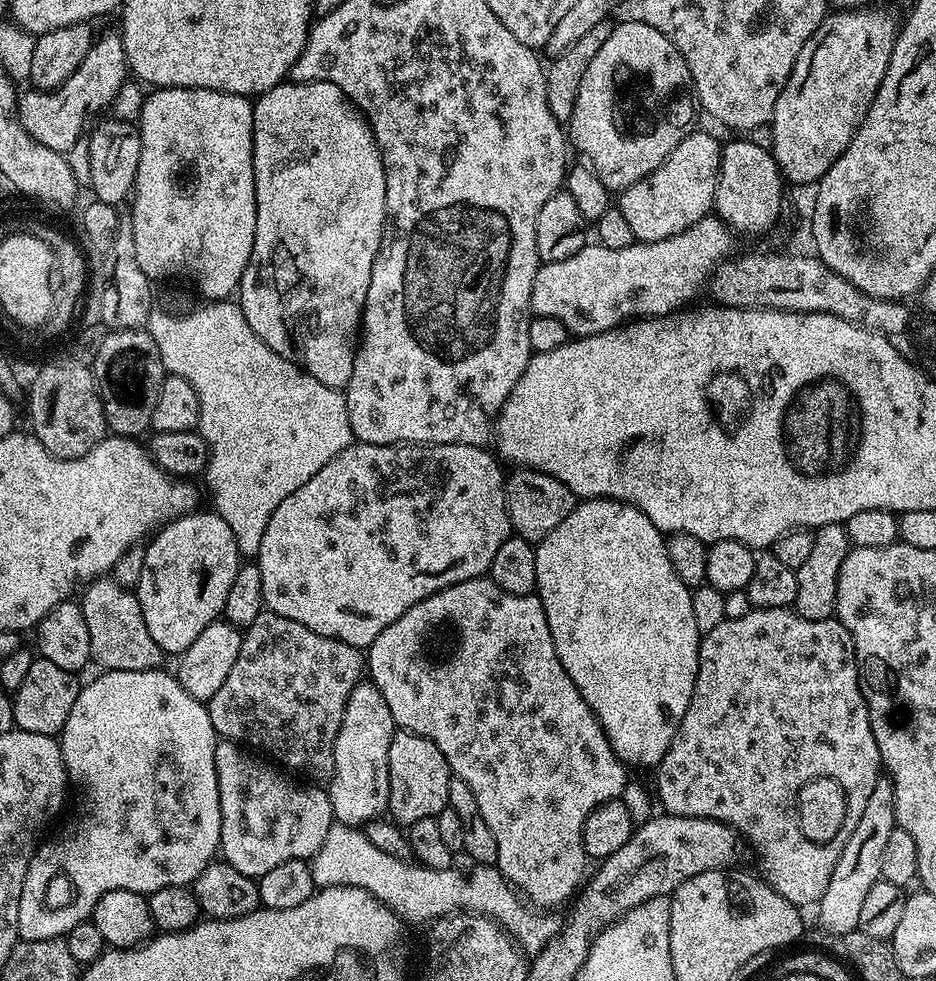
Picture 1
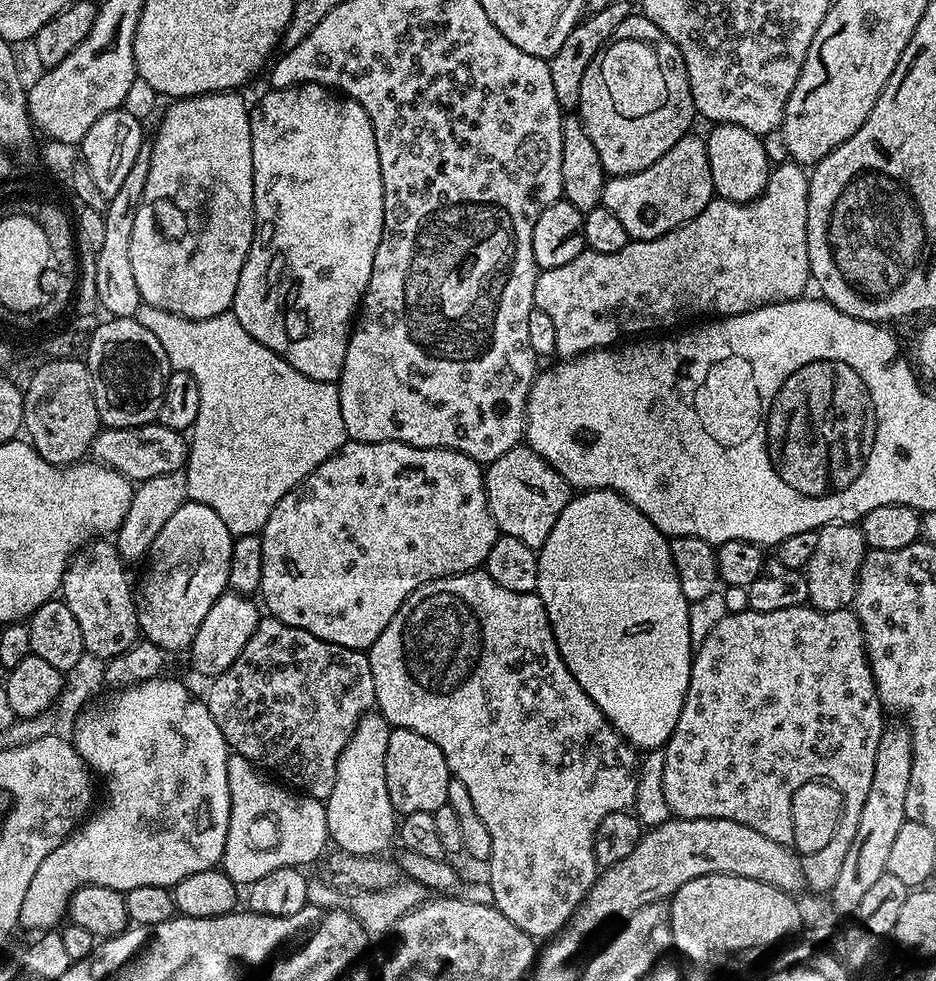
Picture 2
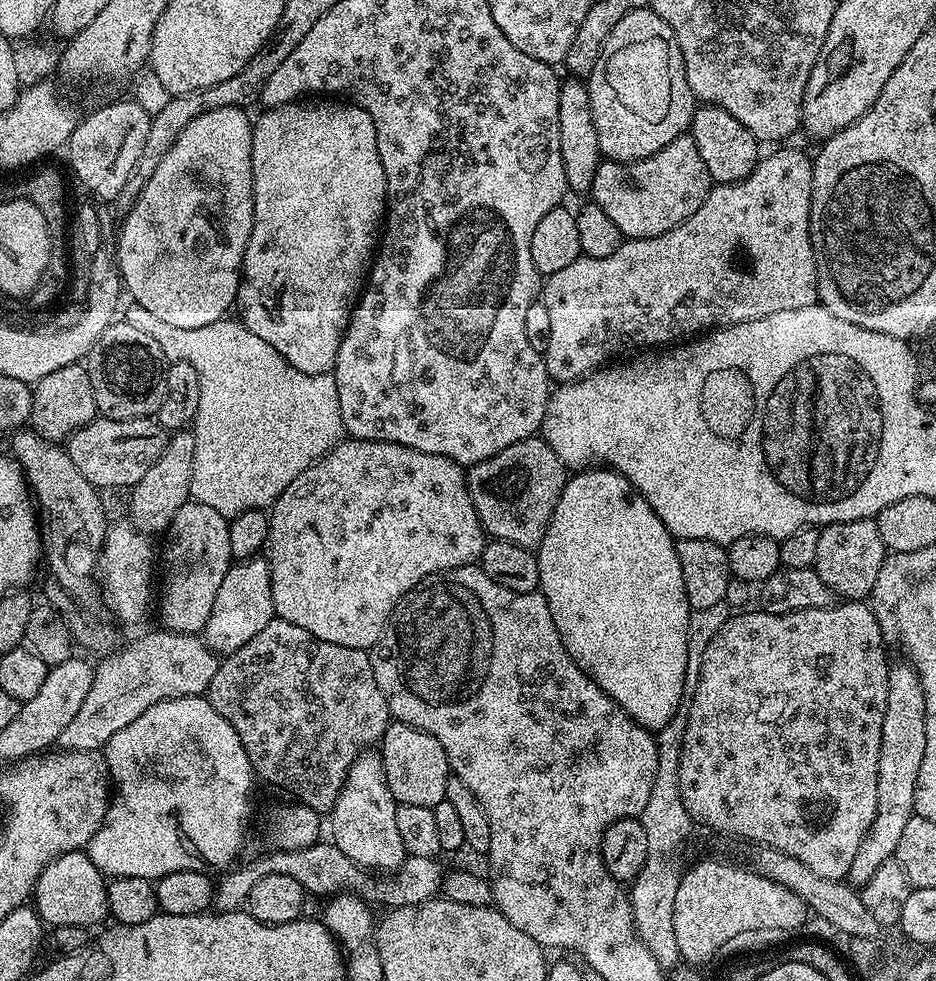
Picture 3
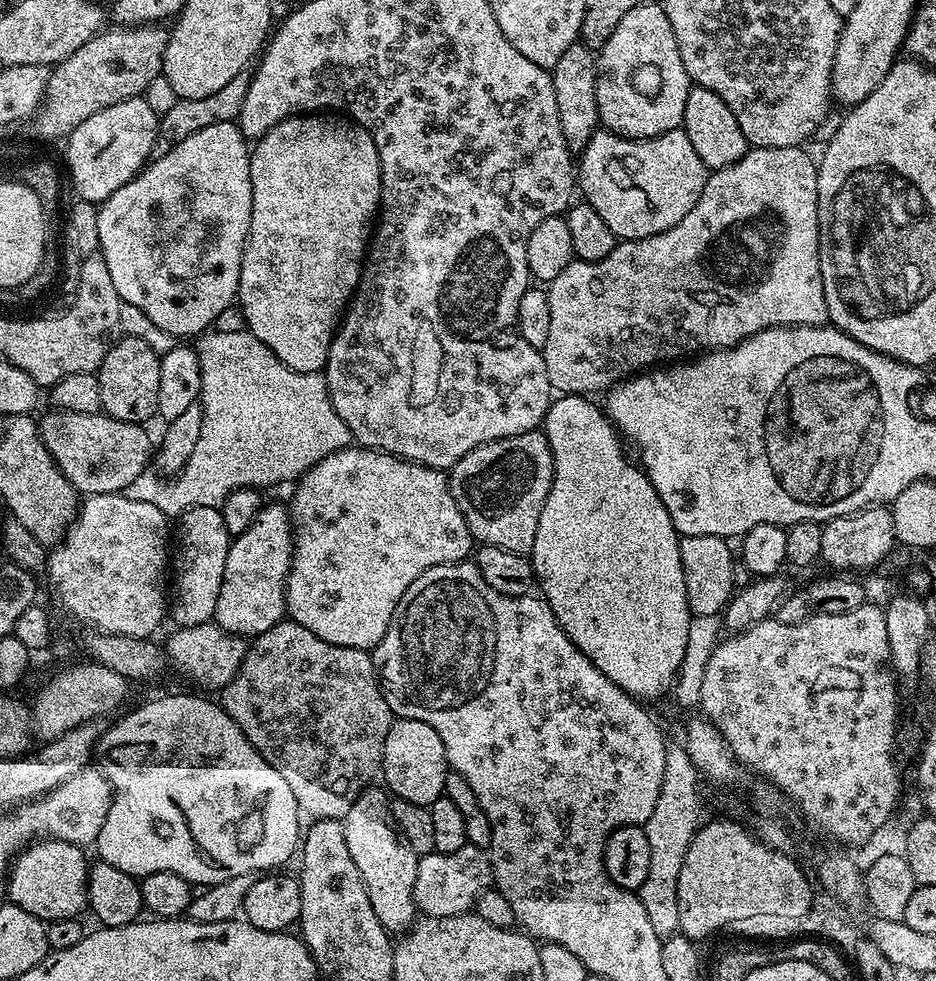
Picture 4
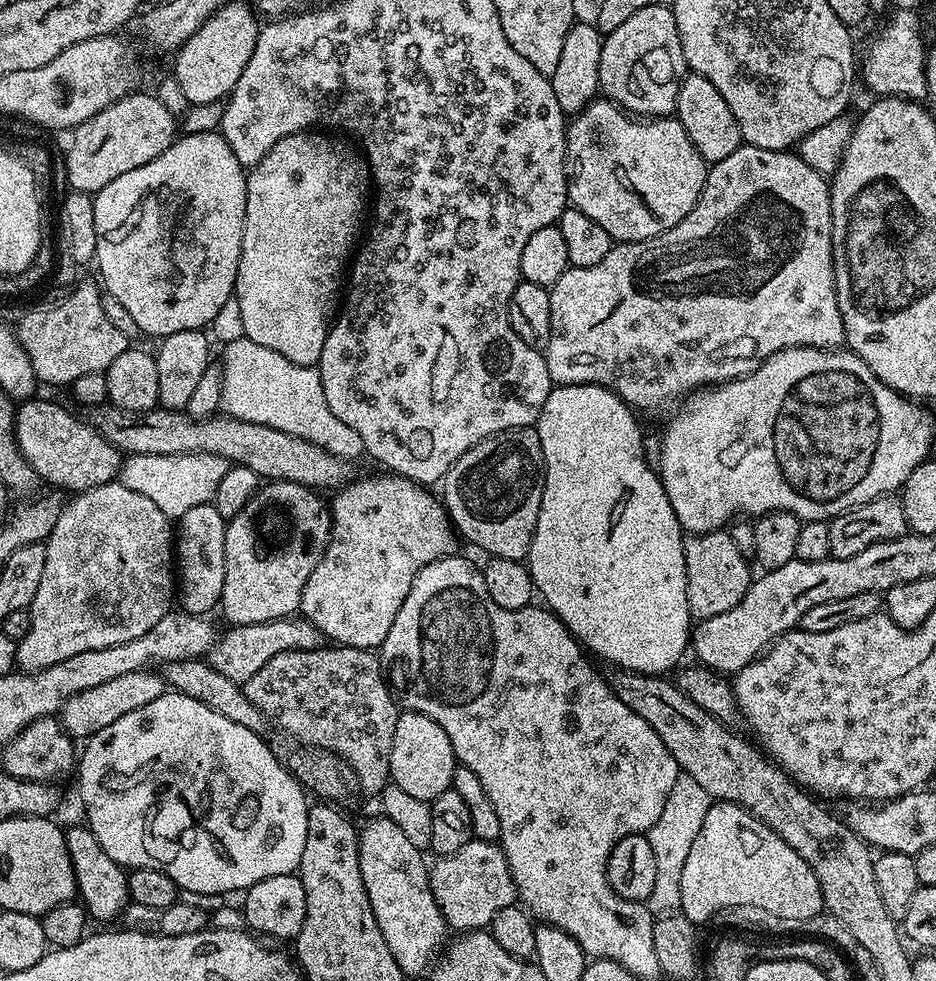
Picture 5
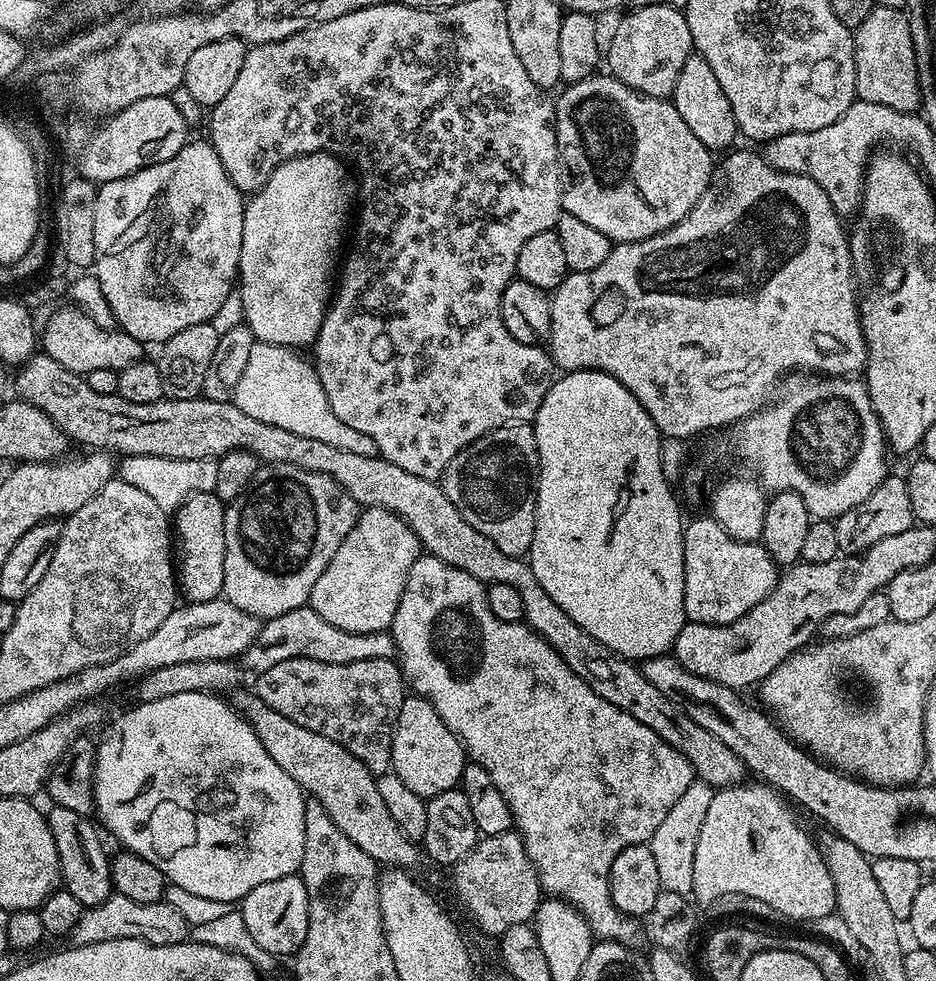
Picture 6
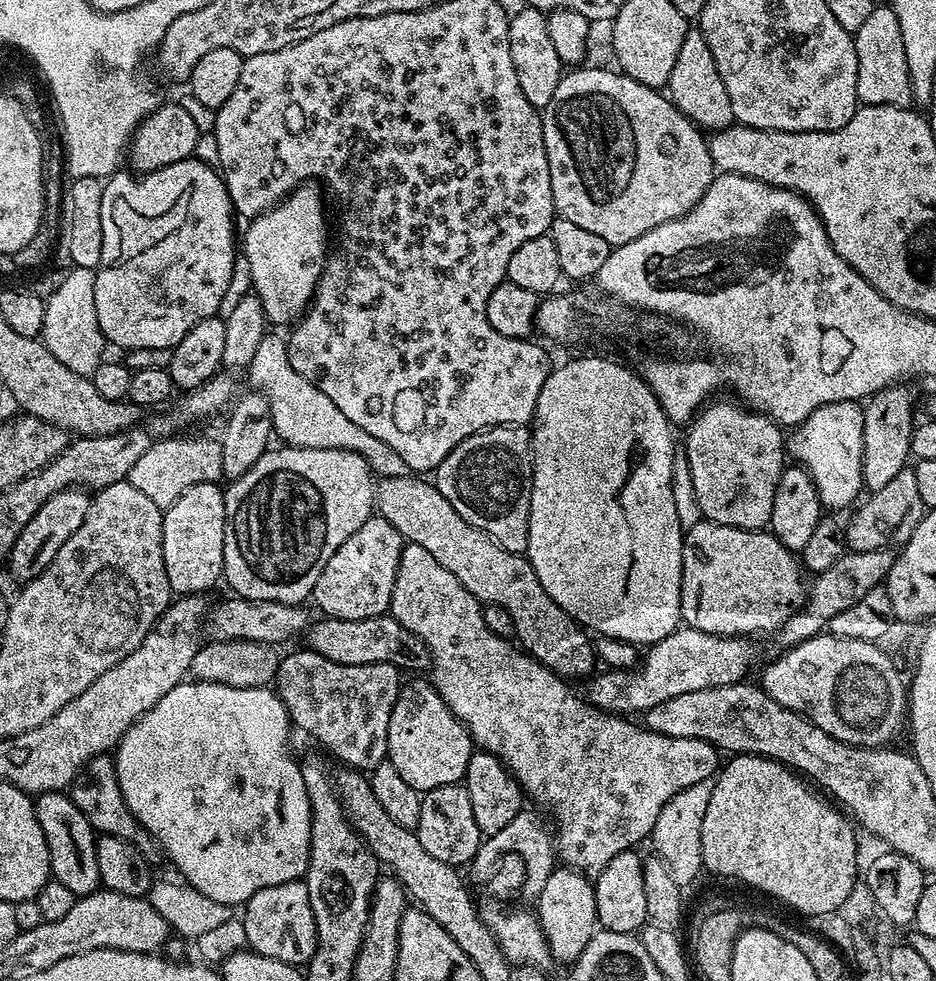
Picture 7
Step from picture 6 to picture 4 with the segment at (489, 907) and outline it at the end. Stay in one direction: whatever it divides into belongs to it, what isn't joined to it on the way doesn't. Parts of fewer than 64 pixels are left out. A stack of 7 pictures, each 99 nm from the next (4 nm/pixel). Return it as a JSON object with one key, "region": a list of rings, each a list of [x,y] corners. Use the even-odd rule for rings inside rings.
{"region":[[[464,844],[454,854],[431,852],[418,859],[418,874],[414,878],[412,897],[424,916],[462,916],[476,907],[476,899],[493,887],[489,857],[473,844]]]}

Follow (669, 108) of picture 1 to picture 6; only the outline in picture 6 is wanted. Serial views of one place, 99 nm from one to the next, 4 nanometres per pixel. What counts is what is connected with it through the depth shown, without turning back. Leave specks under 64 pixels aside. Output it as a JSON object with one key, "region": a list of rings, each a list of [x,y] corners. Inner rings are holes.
{"region":[[[670,6],[632,8],[629,13],[613,30],[612,41],[609,44],[607,41],[607,71],[644,96],[671,97],[682,62],[686,62],[686,58],[694,52],[690,26],[686,26],[684,13]]]}

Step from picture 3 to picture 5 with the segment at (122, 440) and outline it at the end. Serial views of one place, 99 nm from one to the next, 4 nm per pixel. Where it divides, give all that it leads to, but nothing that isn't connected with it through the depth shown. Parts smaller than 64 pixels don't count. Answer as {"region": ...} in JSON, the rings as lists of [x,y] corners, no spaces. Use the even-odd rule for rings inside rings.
{"region":[[[33,398],[25,400],[16,410],[16,441],[30,466],[35,470],[37,477],[56,488],[65,488],[68,494],[79,494],[97,488],[103,484],[113,483],[120,475],[122,453],[115,448],[100,431],[91,423],[79,420],[72,412],[67,412],[60,404],[52,400]]]}

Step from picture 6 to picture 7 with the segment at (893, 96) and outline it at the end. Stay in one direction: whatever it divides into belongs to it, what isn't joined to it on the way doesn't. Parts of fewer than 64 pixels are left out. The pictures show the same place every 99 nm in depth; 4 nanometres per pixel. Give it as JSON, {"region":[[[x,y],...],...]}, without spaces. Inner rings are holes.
{"region":[[[890,6],[873,7],[870,18],[854,33],[858,54],[858,86],[856,99],[861,105],[898,106],[912,108],[912,79],[906,66],[906,46],[902,46],[902,26],[898,26],[898,14]]]}

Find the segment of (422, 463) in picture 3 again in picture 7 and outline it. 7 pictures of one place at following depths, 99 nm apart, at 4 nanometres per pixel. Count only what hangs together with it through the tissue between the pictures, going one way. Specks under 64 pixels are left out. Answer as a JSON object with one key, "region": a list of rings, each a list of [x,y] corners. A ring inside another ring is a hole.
{"region":[[[373,514],[326,562],[326,570],[318,578],[311,599],[321,608],[325,617],[334,618],[374,618],[383,616],[392,607],[394,578],[398,574],[398,562],[406,541],[403,536],[379,514]]]}

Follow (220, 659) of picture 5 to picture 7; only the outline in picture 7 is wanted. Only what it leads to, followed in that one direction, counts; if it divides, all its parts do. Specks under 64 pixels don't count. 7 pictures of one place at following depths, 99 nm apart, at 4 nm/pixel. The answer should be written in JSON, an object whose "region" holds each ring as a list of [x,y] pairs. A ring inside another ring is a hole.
{"region":[[[391,614],[374,618],[320,618],[320,621],[309,623],[306,629],[308,636],[307,651],[322,654],[330,662],[342,662],[342,666],[370,666],[371,664],[389,664],[408,674],[420,674],[429,667],[428,647],[420,636],[415,636],[406,626],[402,626]]]}

